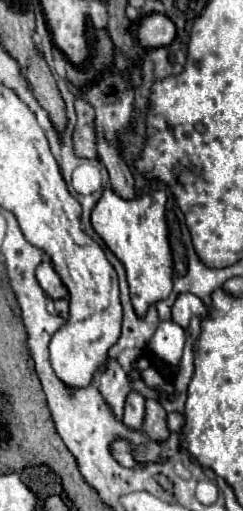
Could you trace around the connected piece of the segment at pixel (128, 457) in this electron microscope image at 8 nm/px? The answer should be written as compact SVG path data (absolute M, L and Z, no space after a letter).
M116 440L112 444L112 452L116 456L116 460L122 464L122 466L128 466L128 468L136 468L138 464L134 462L134 456L132 456L132 450L130 450L130 444L124 442L124 440Z

